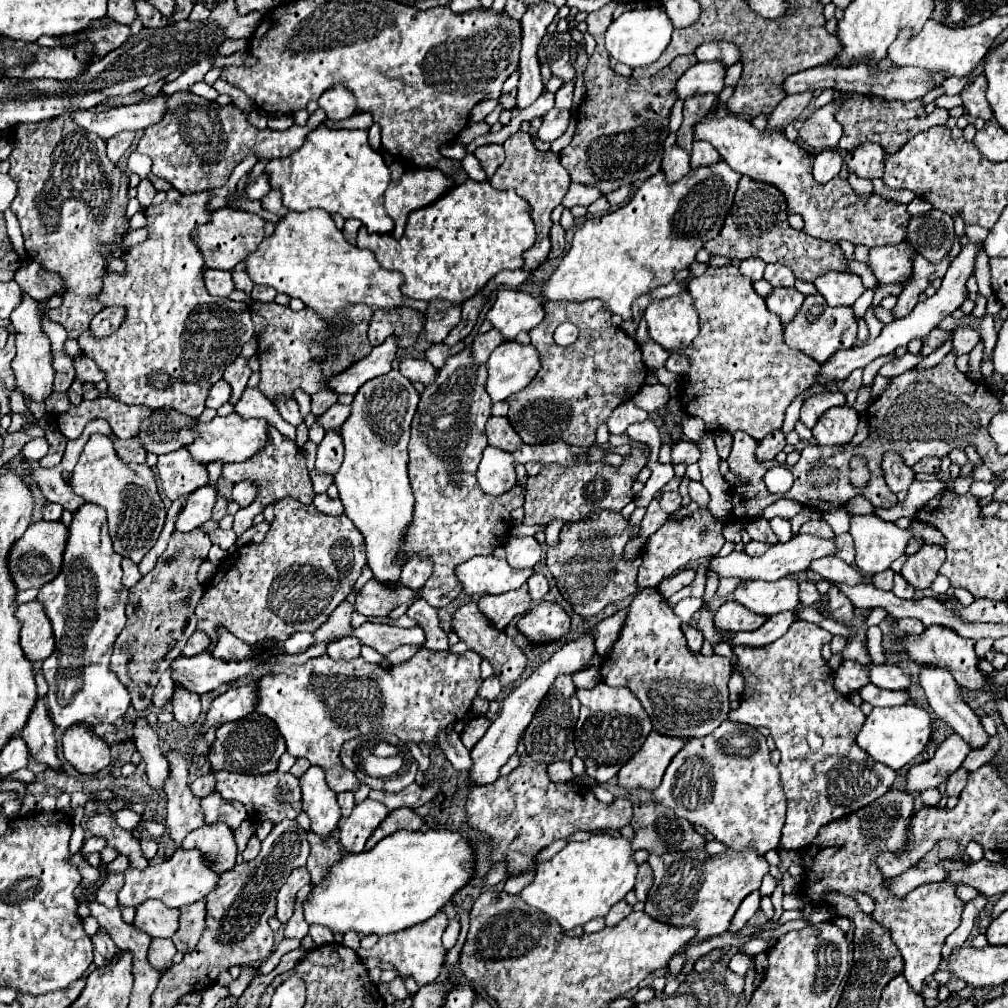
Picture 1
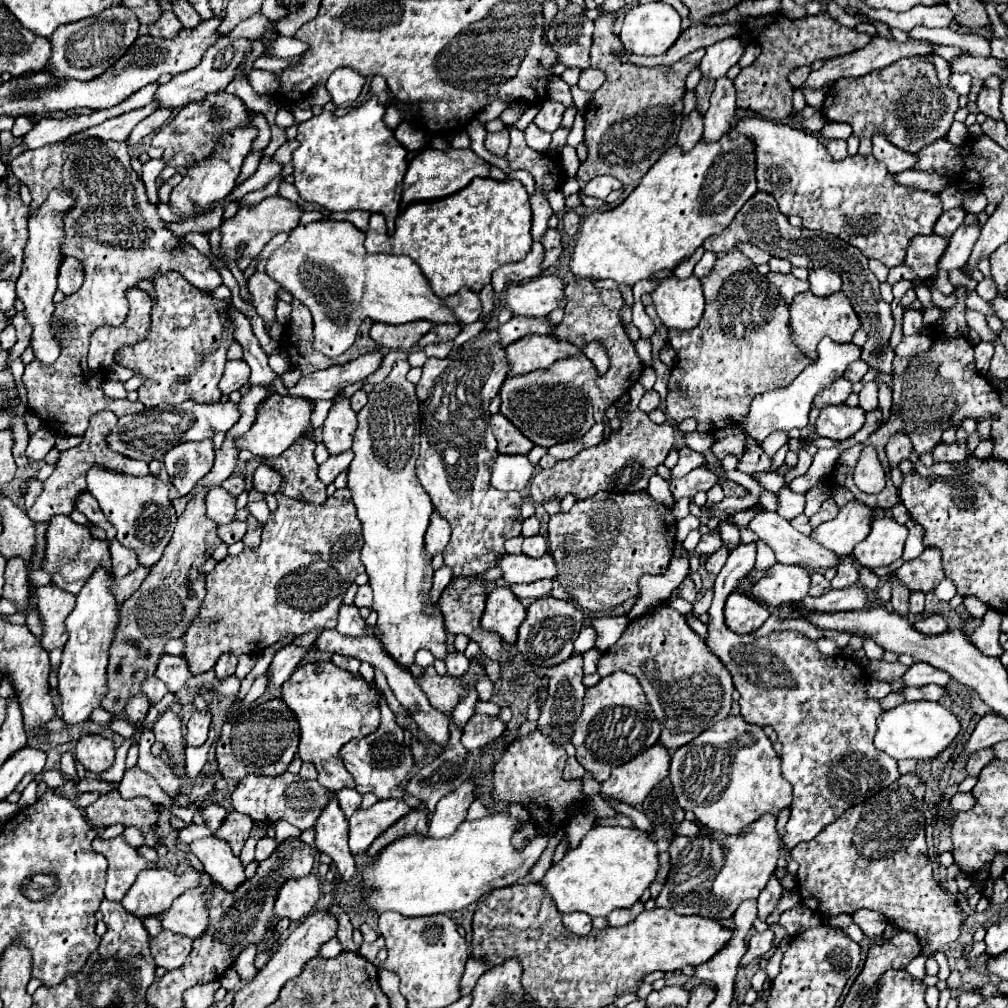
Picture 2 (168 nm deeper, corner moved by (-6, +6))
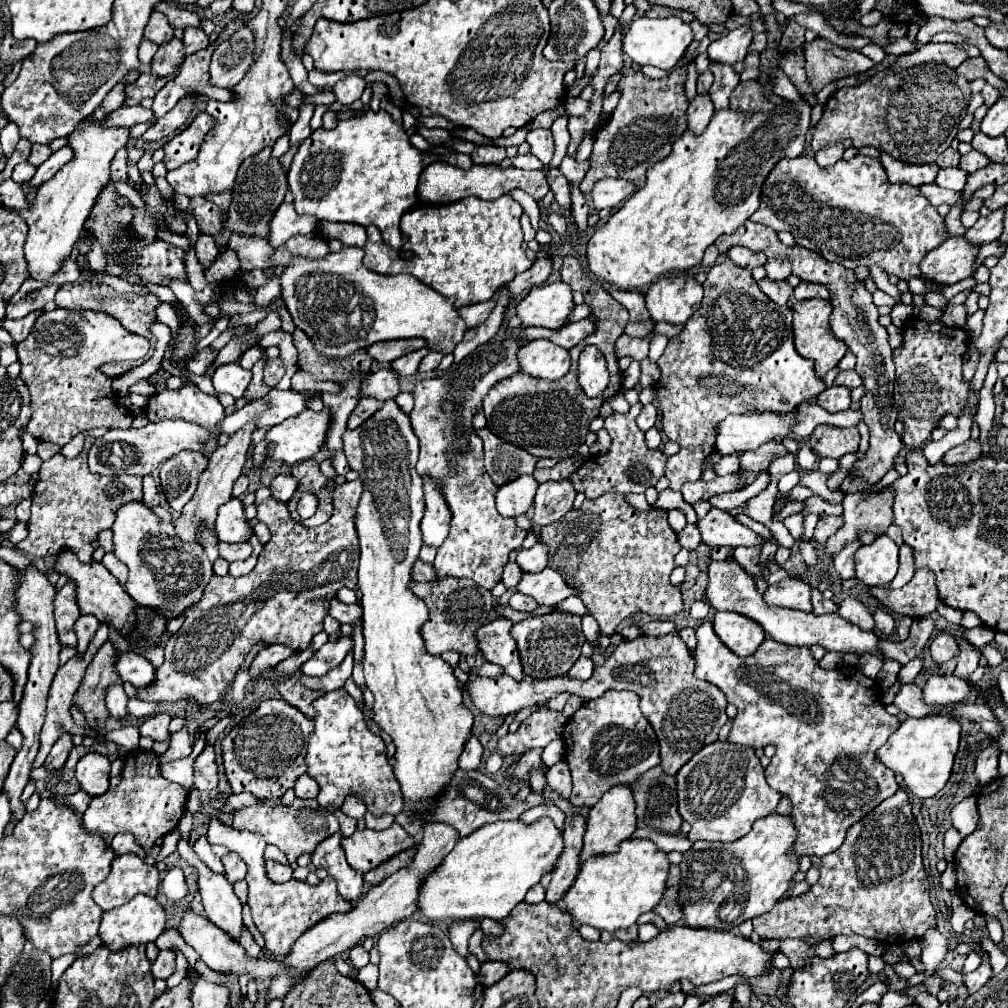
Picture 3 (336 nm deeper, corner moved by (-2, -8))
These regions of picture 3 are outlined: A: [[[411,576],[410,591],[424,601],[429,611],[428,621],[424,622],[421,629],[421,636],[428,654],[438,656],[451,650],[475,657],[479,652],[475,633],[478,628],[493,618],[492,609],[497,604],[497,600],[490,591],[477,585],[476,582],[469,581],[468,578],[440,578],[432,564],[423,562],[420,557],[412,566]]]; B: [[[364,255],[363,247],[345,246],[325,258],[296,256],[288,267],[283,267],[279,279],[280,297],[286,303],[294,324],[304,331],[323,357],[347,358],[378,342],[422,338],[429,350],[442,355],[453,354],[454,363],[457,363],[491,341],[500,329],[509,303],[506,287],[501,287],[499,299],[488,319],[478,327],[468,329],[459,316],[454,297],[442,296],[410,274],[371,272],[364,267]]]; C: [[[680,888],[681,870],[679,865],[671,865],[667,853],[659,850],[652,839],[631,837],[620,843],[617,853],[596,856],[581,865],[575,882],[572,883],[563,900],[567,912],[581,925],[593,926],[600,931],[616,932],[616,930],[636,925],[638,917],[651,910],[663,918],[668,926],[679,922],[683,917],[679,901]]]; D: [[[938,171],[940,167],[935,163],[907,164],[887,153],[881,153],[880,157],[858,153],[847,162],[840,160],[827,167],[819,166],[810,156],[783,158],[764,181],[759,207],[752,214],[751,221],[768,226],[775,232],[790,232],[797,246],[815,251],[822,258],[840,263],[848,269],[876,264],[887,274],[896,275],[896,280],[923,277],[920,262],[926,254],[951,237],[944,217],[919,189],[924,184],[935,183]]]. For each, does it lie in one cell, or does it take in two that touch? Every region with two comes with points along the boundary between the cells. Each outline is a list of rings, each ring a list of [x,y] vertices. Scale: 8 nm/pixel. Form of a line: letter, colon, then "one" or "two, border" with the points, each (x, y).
A: two, border (439, 577), (431, 581), (412, 581)
B: two, border (469, 329), (454, 347), (452, 353)
C: two, border (670, 864), (665, 891), (659, 903), (652, 909)
D: two, border (879, 157), (881, 166), (889, 181), (905, 182), (918, 187)

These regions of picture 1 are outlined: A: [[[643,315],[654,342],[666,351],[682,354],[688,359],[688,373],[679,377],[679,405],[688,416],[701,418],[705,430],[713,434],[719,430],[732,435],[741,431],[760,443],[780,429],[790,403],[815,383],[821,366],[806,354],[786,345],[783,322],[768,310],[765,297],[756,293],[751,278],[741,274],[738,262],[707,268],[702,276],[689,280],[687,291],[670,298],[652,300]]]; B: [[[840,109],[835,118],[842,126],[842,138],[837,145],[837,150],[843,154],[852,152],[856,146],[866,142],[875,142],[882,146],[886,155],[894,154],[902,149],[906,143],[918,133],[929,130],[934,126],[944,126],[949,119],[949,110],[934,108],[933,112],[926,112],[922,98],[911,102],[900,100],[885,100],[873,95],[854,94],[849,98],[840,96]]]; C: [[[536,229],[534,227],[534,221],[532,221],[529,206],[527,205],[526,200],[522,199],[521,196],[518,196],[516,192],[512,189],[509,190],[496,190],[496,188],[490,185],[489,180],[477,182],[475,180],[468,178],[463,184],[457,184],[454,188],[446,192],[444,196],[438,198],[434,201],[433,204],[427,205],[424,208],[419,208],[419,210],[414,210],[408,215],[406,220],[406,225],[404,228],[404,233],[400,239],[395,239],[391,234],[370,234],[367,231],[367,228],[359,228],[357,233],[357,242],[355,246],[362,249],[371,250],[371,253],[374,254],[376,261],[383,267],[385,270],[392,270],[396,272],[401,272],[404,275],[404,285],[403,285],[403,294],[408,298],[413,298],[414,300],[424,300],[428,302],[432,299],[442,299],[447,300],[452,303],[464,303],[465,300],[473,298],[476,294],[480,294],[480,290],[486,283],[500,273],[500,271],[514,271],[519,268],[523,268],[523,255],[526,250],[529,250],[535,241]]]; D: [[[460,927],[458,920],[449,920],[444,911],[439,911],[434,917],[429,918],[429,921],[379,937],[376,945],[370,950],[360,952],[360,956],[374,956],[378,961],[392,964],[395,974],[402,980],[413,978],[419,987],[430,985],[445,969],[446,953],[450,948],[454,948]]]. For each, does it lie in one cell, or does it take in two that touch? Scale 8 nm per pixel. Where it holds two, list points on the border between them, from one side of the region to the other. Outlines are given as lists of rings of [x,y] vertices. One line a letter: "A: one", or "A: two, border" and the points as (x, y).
A: two, border (687, 291), (693, 298), (697, 310), (698, 332), (688, 345), (675, 351)
B: one
C: one
D: two, border (449, 920), (440, 939), (447, 950)

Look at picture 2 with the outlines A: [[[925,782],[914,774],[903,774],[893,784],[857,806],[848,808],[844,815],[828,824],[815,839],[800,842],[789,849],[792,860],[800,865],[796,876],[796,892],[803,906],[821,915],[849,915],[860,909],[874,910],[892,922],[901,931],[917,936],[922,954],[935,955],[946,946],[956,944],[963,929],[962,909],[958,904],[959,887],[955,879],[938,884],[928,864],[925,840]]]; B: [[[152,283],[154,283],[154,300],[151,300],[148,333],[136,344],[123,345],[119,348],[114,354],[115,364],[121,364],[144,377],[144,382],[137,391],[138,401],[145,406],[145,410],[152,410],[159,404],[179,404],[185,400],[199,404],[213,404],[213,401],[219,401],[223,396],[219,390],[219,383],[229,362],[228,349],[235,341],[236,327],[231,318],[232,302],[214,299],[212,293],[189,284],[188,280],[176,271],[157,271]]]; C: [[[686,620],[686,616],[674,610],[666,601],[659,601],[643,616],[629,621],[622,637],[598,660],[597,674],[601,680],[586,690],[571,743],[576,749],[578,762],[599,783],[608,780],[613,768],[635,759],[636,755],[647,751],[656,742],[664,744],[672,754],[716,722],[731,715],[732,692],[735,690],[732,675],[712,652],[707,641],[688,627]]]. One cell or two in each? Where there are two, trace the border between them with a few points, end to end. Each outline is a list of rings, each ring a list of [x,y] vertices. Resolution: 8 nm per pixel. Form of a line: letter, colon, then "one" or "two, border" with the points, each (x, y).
A: one
B: one
C: two, border (601, 677), (621, 670), (637, 680), (660, 726), (659, 740)

